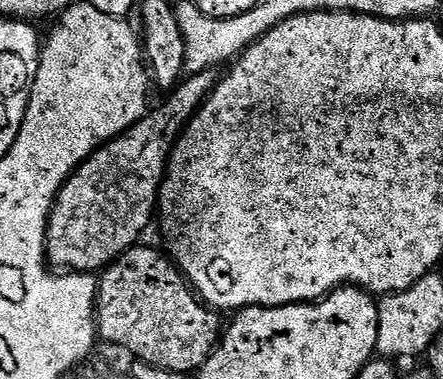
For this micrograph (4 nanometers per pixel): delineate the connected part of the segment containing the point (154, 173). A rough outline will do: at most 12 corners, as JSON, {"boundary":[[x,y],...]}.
{"boundary":[[185,76],[60,188],[46,257],[99,274],[141,240],[214,88]]}

